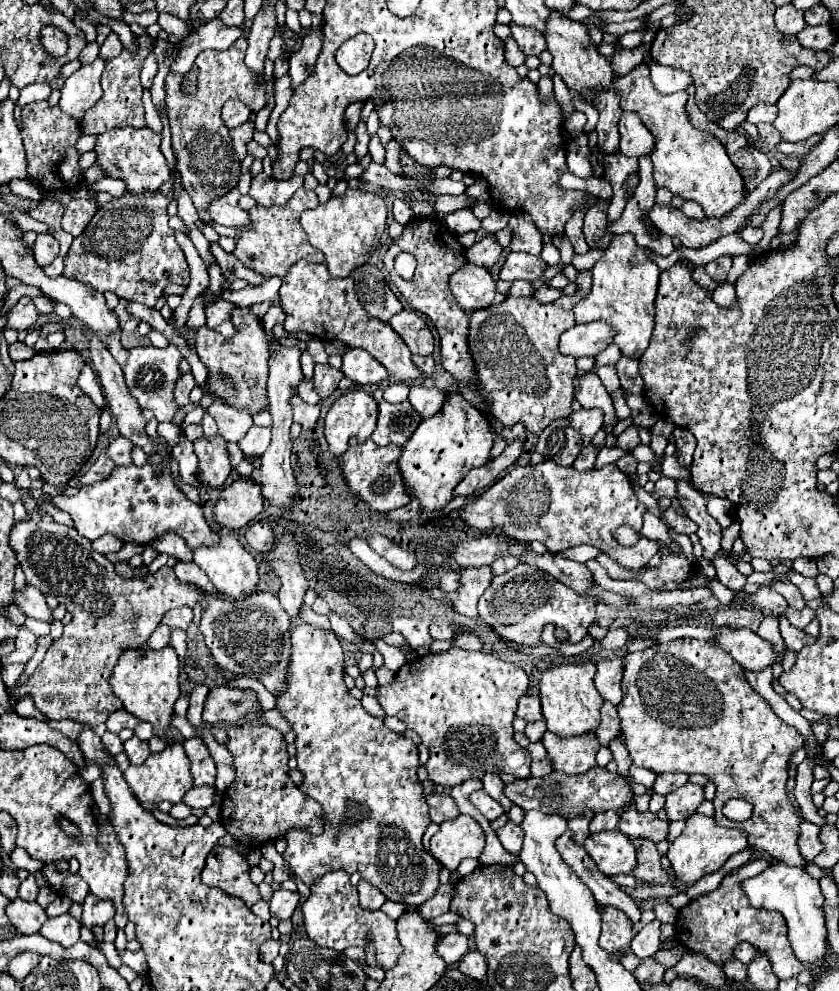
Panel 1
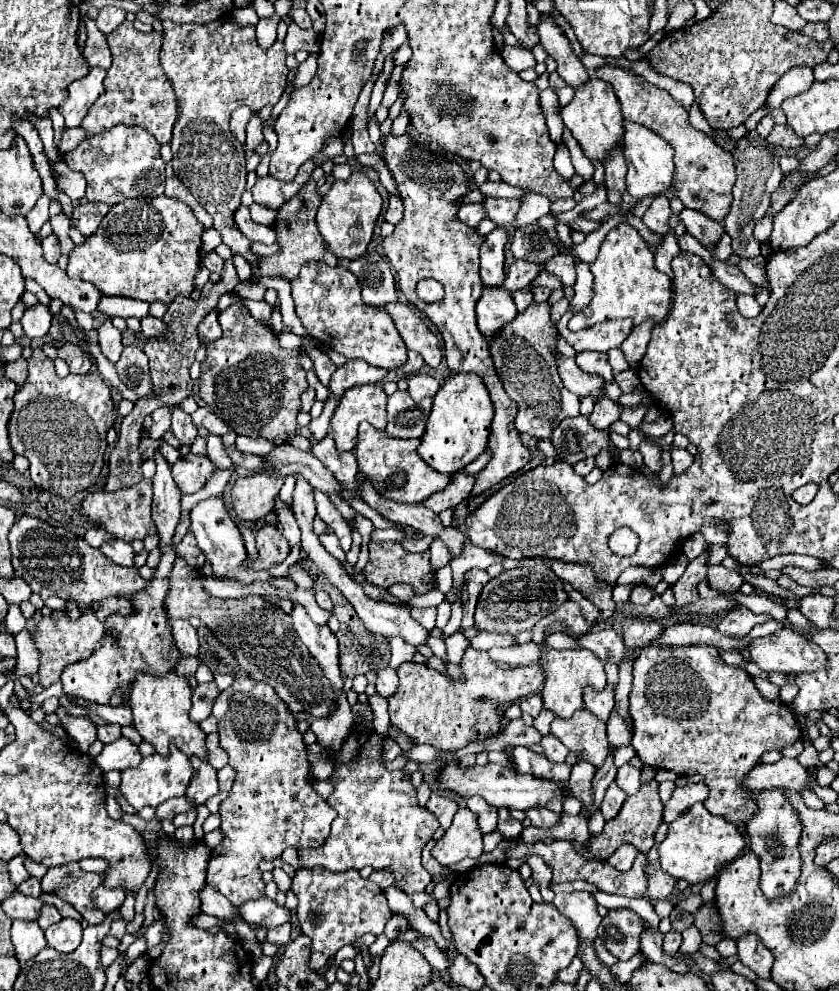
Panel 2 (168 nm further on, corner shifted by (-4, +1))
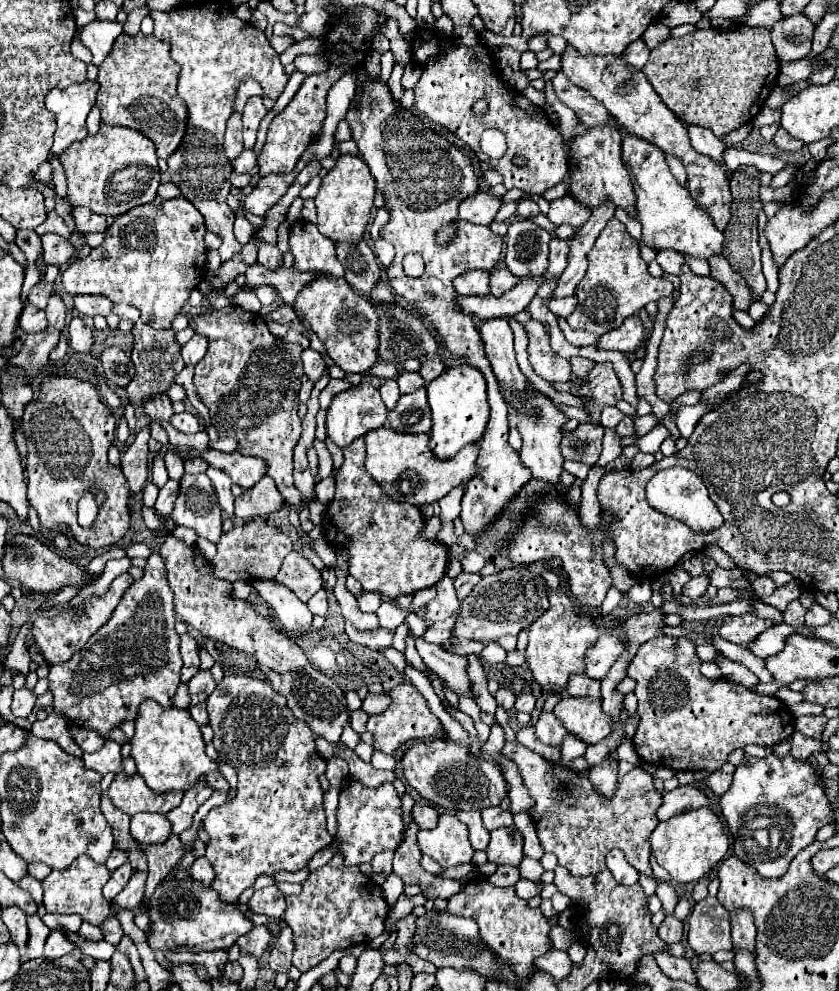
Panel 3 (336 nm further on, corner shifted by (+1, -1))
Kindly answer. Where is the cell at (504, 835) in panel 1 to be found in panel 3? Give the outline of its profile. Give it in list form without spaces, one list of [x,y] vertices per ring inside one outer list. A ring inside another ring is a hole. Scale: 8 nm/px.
[[[491,807],[491,809],[483,809],[483,825],[487,831],[493,829],[503,829],[503,827],[511,827],[513,825],[513,813],[511,811],[503,811],[501,807]]]

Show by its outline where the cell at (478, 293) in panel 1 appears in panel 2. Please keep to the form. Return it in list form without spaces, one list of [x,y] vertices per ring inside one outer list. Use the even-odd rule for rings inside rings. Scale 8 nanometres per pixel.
[[[488,287],[484,289],[480,303],[476,303],[476,315],[480,333],[486,337],[486,341],[492,341],[492,335],[500,331],[500,327],[508,325],[518,313],[508,291],[502,287]]]

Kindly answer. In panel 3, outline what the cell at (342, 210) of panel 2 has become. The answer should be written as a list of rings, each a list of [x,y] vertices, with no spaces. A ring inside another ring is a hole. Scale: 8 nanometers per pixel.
[[[341,155],[335,167],[329,171],[329,175],[323,177],[321,189],[315,197],[319,231],[325,237],[329,237],[333,243],[353,243],[353,245],[359,243],[363,239],[363,231],[371,217],[375,191],[377,191],[377,183],[371,177],[367,163],[361,157]]]

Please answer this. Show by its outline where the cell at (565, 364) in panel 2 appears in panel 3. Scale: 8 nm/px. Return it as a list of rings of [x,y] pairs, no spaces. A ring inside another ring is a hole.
[[[531,319],[525,323],[525,329],[529,333],[529,361],[539,377],[543,377],[549,383],[565,383],[571,377],[571,365],[567,359],[559,357],[549,347],[549,335],[545,333],[545,327]]]

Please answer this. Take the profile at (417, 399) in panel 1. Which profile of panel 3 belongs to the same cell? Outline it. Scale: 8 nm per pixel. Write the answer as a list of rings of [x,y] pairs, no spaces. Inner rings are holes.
[[[403,371],[397,377],[397,383],[399,383],[401,393],[413,393],[413,391],[425,387],[425,379],[419,373],[407,373],[407,371]]]

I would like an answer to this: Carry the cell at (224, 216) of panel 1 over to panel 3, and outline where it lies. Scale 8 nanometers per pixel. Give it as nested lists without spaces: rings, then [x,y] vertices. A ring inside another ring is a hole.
[[[253,235],[249,243],[253,243],[257,247],[257,261],[261,265],[267,265],[267,269],[281,267],[281,251],[275,245],[271,245],[267,241],[261,241],[257,235]]]

